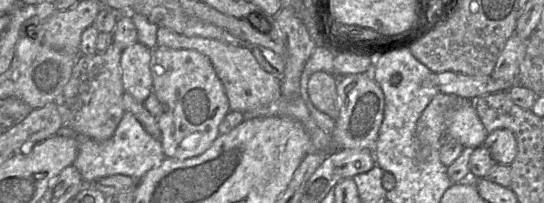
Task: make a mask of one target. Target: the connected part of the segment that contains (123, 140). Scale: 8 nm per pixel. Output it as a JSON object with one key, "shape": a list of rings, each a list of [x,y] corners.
{"shape":[[[125,111],[113,136],[106,141],[100,142],[86,136],[75,137],[78,140],[78,154],[72,165],[80,172],[85,184],[118,174],[140,180],[166,158],[160,139],[152,137],[128,111]]]}

